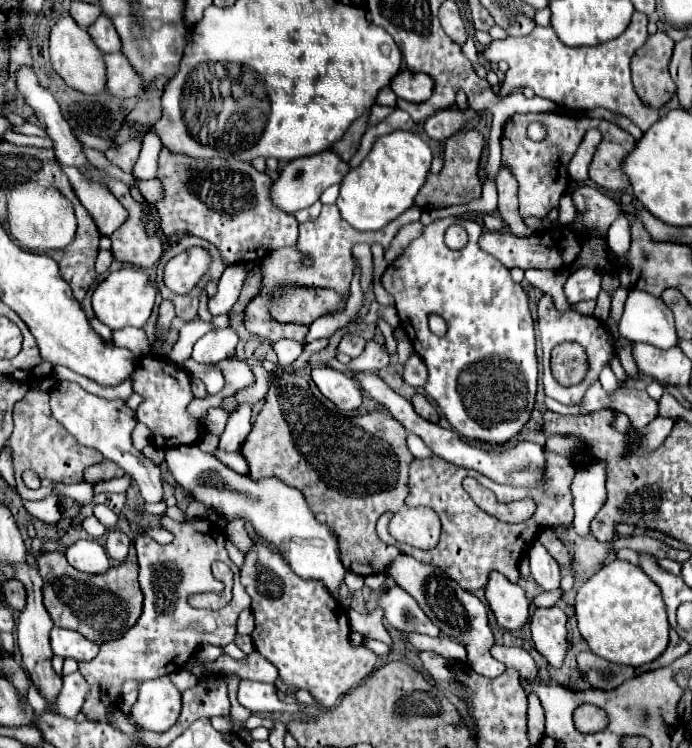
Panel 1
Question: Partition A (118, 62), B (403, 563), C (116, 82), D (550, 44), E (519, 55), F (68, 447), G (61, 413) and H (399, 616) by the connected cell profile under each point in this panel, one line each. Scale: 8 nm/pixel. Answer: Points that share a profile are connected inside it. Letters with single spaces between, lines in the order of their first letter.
A C
B
D E
F
G
H

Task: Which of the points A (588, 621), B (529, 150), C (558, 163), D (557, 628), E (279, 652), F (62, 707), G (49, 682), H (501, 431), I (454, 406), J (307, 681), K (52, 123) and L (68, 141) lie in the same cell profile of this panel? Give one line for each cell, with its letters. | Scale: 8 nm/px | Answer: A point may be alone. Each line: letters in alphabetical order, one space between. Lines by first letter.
A
B C
D
E J
F
G
H I
K L

